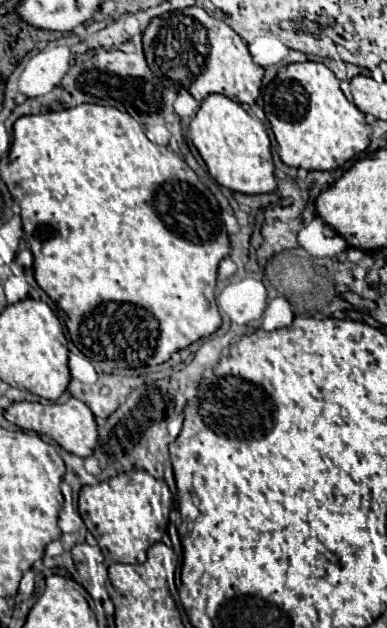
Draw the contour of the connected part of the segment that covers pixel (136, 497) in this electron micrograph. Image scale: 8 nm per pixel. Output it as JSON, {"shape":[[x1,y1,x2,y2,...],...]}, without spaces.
{"shape":[[124,472,94,486,82,486,78,512,87,530,98,540,108,558,122,564,140,564,146,550,161,541,173,509,173,496,165,482,152,478,148,472]]}

